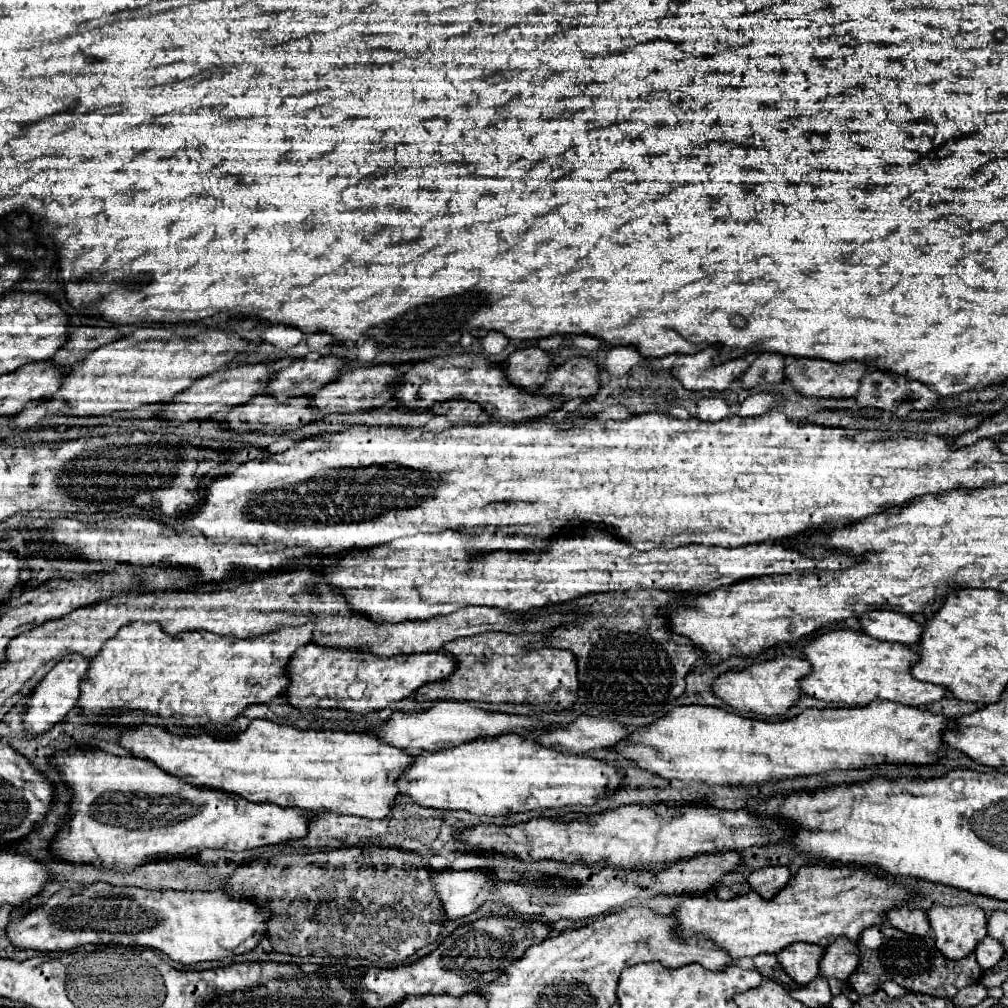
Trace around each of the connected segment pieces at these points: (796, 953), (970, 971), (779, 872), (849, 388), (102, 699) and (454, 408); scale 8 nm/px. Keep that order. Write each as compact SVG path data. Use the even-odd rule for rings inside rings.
M790 944L778 952L778 962L784 972L798 984L808 984L818 976L818 960L824 948L814 944Z
M888 922L880 924L878 928L870 927L864 930L859 940L861 945L866 948L862 948L860 964L848 978L850 988L858 996L874 994L886 980L894 980L896 984L900 984L908 990L912 986L914 992L924 992L930 996L942 996L942 998L952 1000L960 988L980 982L982 968L978 966L974 954L968 954L962 960L948 960L940 954L940 950L934 946L930 936L924 936L920 940L918 936L904 934L904 932L894 929ZM881 931L891 935L892 938L888 938ZM934 962L936 962L936 968L934 968Z
M766 866L766 868L760 868L760 870L754 870L750 876L748 876L748 884L750 888L760 896L764 898L772 898L776 892L780 892L788 882L790 882L790 872L786 870L786 866ZM756 874L762 874L764 876L764 882L756 886Z
M794 358L786 366L788 380L794 382L794 388L804 396L816 396L816 398L850 398L856 396L860 390L860 382L864 374L870 370L866 362L828 362L818 358Z
M132 622L118 630L92 658L80 684L78 706L88 714L144 710L174 718L208 718L228 724L246 706L270 702L288 688L288 664L298 646L310 642L314 624L282 628L260 638L238 640L206 630L168 634L160 624Z
M452 398L450 402L438 402L432 406L434 414L448 416L450 422L474 422L478 414L482 414L482 408L474 406L472 402L466 402L464 398Z

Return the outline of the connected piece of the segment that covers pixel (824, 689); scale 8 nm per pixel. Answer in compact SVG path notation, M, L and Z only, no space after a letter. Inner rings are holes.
M832 630L810 638L802 652L812 664L812 672L800 680L800 690L824 702L868 706L880 700L898 702L904 706L926 706L946 694L942 686L920 682L910 674L910 668L918 656L906 644L874 640L858 630Z

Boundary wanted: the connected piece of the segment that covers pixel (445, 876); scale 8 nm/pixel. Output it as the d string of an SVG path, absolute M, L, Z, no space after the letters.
M488 868L432 872L432 888L440 896L448 918L468 916L486 900L498 900L488 892L490 882L486 880L486 870Z

